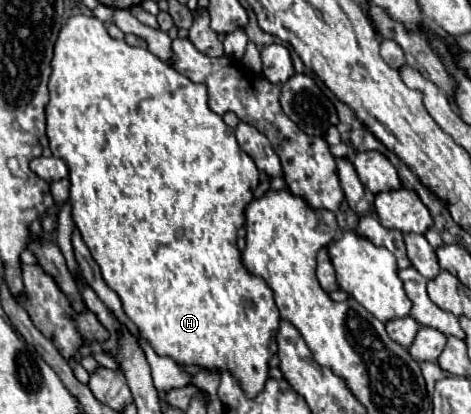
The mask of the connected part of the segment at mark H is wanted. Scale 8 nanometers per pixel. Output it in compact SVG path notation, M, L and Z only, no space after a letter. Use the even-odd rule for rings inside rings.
M71 16L59 32L53 54L53 74L49 78L51 100L47 104L47 136L49 148L57 158L69 162L69 202L73 208L73 220L79 228L93 260L99 264L105 284L115 290L121 298L123 312L139 328L141 338L157 352L173 358L181 366L199 366L207 370L229 370L241 384L247 398L255 398L269 378L269 358L277 354L277 330L279 330L279 310L273 302L273 292L263 278L249 274L241 262L241 252L237 248L237 230L245 224L245 208L253 200L253 190L259 184L259 170L255 162L241 152L233 130L223 122L219 114L213 114L207 106L205 84L195 84L183 74L177 74L171 64L159 60L145 48L127 46L125 40L113 40L107 28L95 16Z

